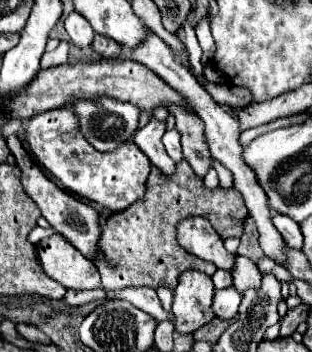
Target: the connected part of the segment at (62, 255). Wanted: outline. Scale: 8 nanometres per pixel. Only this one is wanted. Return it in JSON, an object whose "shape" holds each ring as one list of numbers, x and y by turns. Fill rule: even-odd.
{"shape":[[59,233,37,243,37,255,43,271,61,283,65,289,95,289,101,287,97,267,87,261]]}

